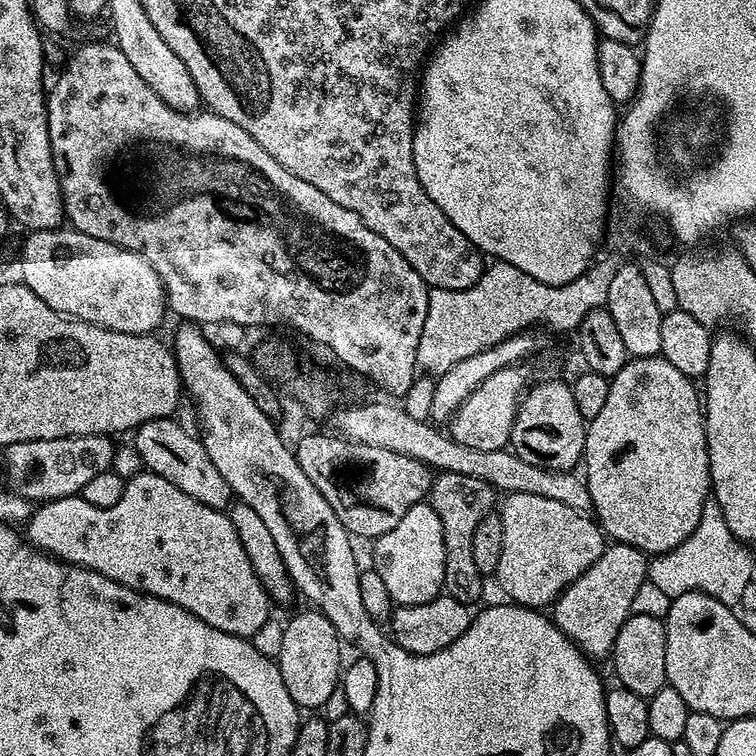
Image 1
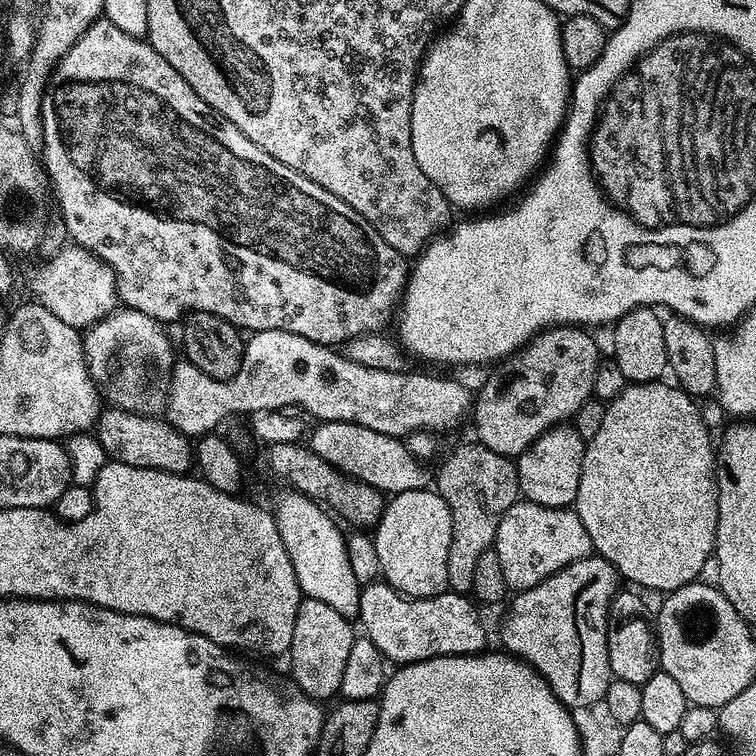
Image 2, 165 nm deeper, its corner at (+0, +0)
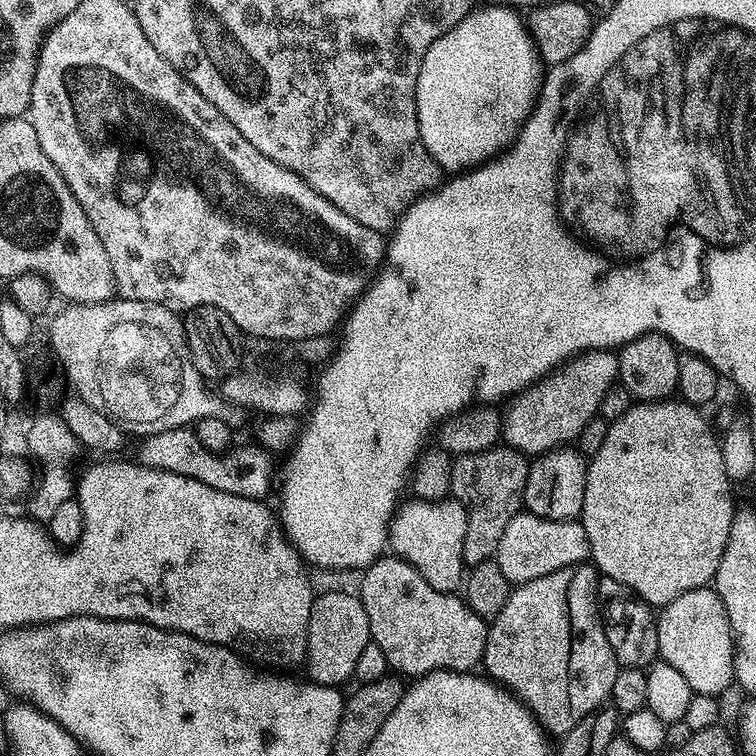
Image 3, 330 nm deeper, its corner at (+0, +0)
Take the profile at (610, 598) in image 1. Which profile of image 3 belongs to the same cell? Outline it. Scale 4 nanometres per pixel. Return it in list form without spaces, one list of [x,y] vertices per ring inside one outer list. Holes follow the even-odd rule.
[[[585,562],[583,564],[575,564],[569,568],[563,568],[562,570],[554,570],[554,574],[546,574],[542,578],[534,578],[530,582],[513,587],[506,598],[506,606],[502,606],[502,610],[498,610],[498,614],[490,621],[488,626],[486,650],[484,651],[482,661],[482,668],[485,668],[483,671],[500,687],[508,689],[521,704],[524,704],[529,712],[532,713],[536,723],[544,729],[549,737],[563,738],[570,730],[574,730],[574,726],[578,726],[578,722],[582,722],[582,718],[586,718],[586,714],[590,714],[595,708],[601,707],[612,694],[618,665],[614,658],[614,650],[610,650],[610,642],[606,642],[604,625],[598,611],[597,579],[597,569],[591,563]]]

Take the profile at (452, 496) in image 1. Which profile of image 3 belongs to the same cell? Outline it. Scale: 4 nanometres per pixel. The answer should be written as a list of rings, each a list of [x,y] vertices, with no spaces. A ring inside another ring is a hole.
[[[497,446],[490,450],[482,450],[478,454],[466,454],[455,457],[452,461],[453,480],[451,495],[466,510],[466,542],[462,542],[462,558],[465,565],[481,564],[493,559],[498,550],[498,542],[502,542],[502,533],[510,526],[510,518],[514,518],[524,508],[524,491],[530,460],[517,448]]]

